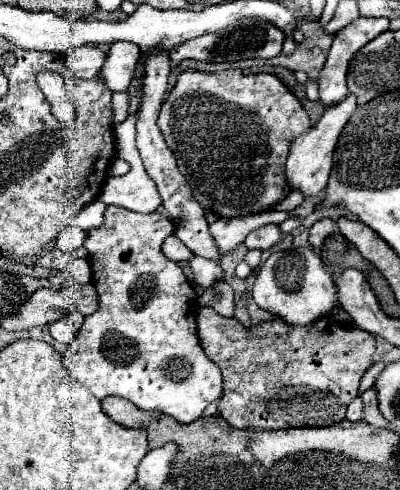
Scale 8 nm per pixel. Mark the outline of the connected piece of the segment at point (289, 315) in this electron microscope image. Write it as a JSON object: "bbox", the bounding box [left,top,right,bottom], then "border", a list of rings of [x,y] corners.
{"bbox":[251,248,337,326],"border":[[[309,248],[273,252],[265,260],[265,264],[261,264],[251,294],[257,306],[273,312],[287,324],[295,326],[305,326],[321,316],[327,316],[337,304],[337,290],[331,280],[331,274],[325,270],[321,258]]]}

